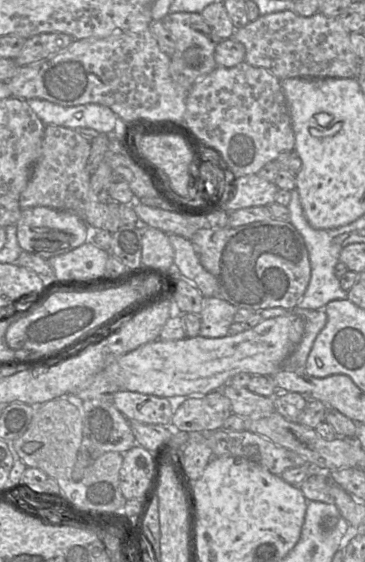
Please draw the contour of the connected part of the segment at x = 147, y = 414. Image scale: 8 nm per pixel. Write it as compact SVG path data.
M120 390L112 401L127 420L146 424L170 425L173 413L167 398Z

